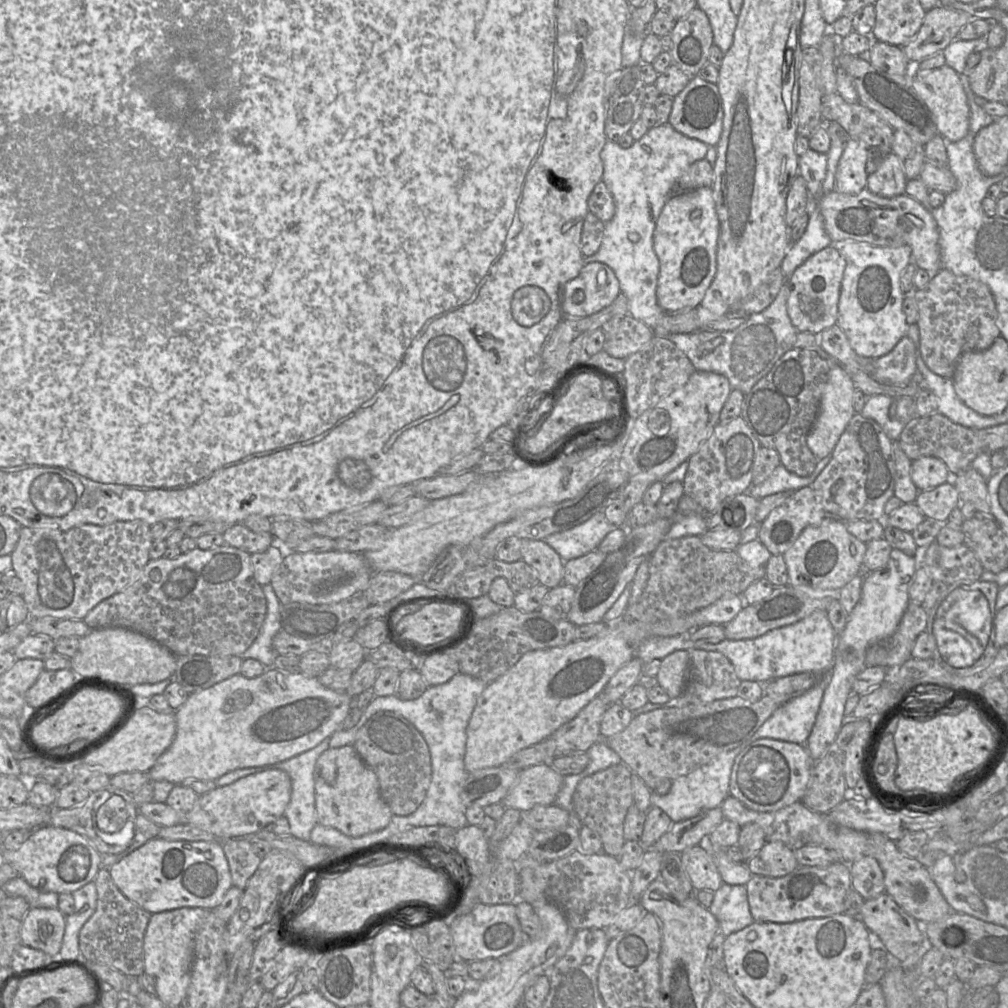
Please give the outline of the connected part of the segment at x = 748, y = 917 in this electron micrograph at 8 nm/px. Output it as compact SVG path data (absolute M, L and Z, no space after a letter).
M723 884L714 892L709 911L719 924L719 932L729 936L754 922L745 885Z

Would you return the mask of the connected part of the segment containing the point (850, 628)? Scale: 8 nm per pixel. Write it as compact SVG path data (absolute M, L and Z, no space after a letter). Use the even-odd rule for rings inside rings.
M892 549L884 568L869 573L863 580L861 598L849 613L843 632L836 636L836 655L828 674L819 711L805 747L812 763L819 760L836 739L845 722L845 703L852 693L854 677L865 668L867 649L895 633L910 603L909 587L918 568L915 557Z

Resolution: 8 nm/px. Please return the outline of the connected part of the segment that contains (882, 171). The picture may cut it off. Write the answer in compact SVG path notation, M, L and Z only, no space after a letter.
M889 153L879 168L868 175L866 189L877 196L892 198L905 194L907 181L900 159Z

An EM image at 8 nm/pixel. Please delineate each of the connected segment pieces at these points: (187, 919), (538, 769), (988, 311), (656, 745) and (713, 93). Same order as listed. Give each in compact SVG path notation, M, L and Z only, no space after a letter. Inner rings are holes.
M182 907L151 914L143 942L144 973L155 981L156 995L166 1005L180 1007L190 984L196 932L210 910Z
M542 763L520 770L517 782L511 788L506 797L500 802L505 808L527 811L535 806L554 804L558 792L563 784L564 776L556 772L551 763Z
M941 269L924 288L915 289L913 296L918 307L920 355L926 366L941 377L953 377L963 353L986 350L1001 336L995 300L983 282Z
M764 694L759 700L753 702L735 696L705 704L689 703L684 707L655 709L634 716L623 731L602 740L620 756L622 763L653 791L663 780L673 781L680 776L685 776L707 764L719 753L739 746L751 737L781 704L783 703L778 703Z
M695 76L673 97L672 110L667 123L679 133L715 147L722 133L722 121L723 106L718 86Z

